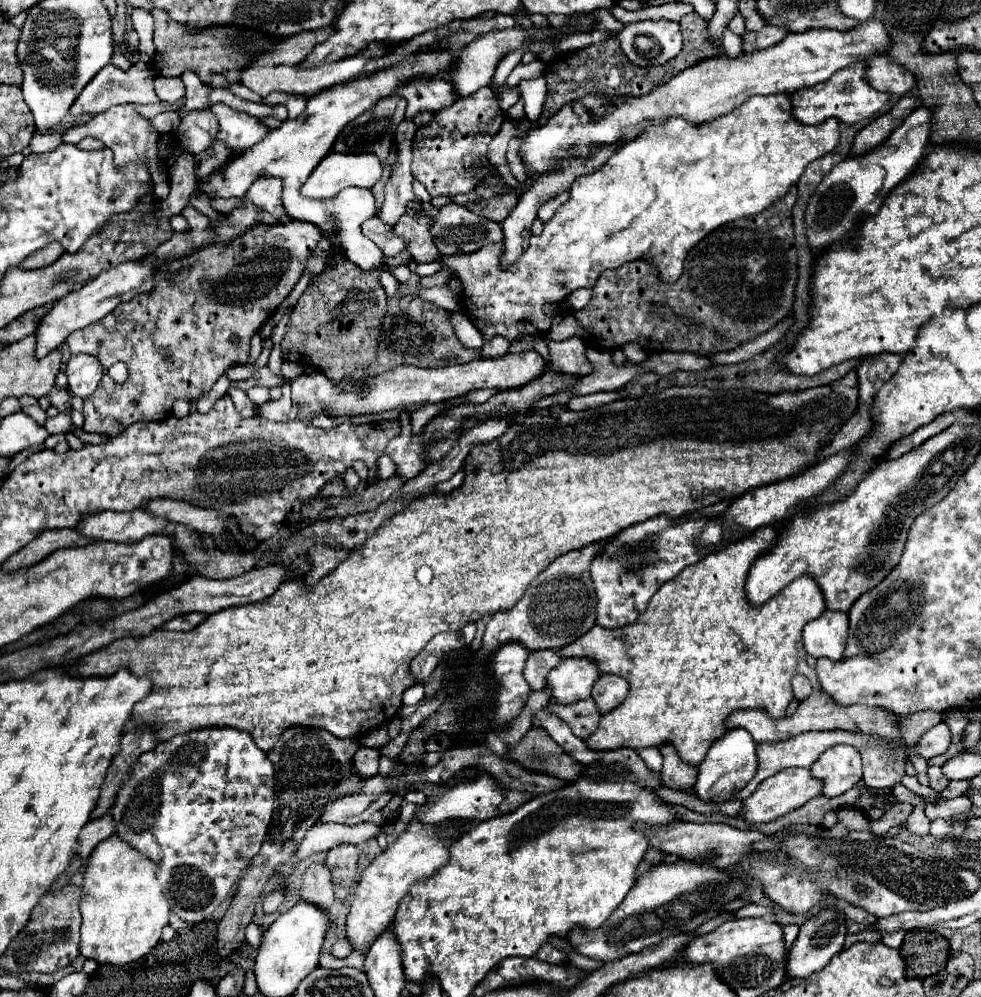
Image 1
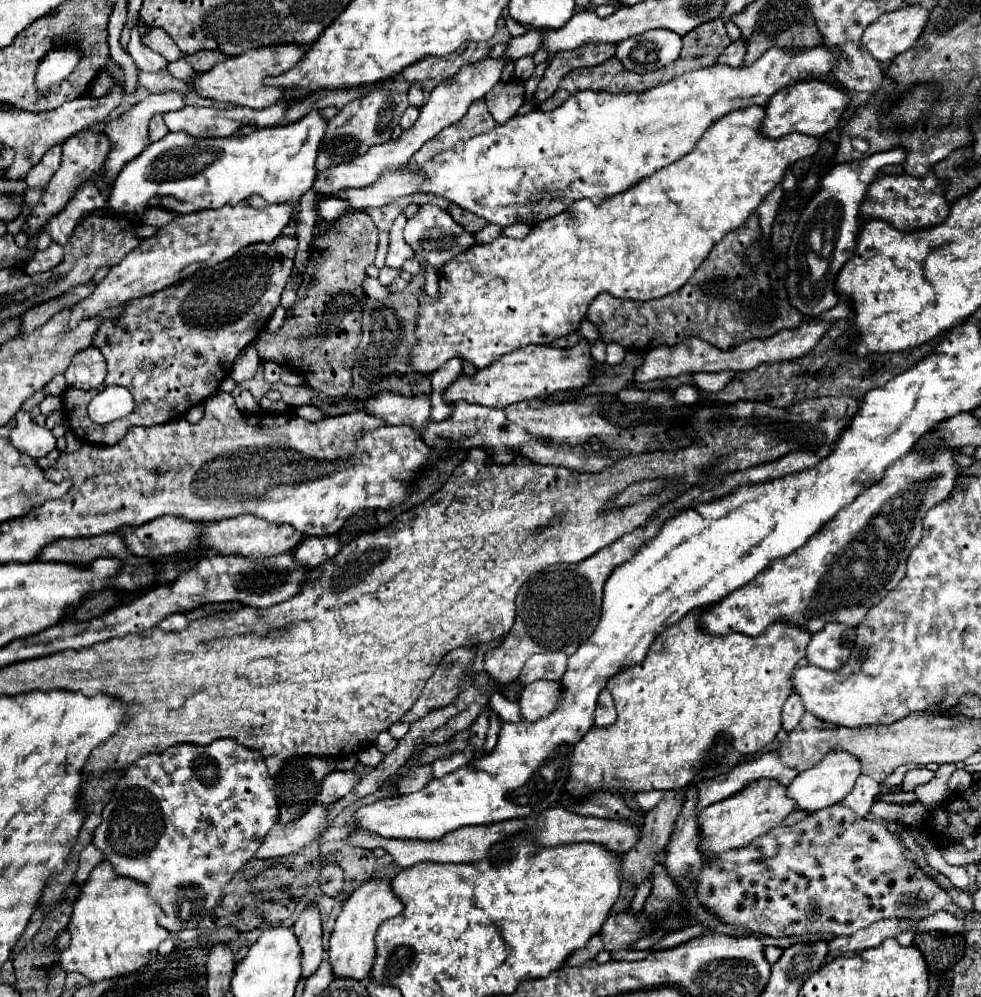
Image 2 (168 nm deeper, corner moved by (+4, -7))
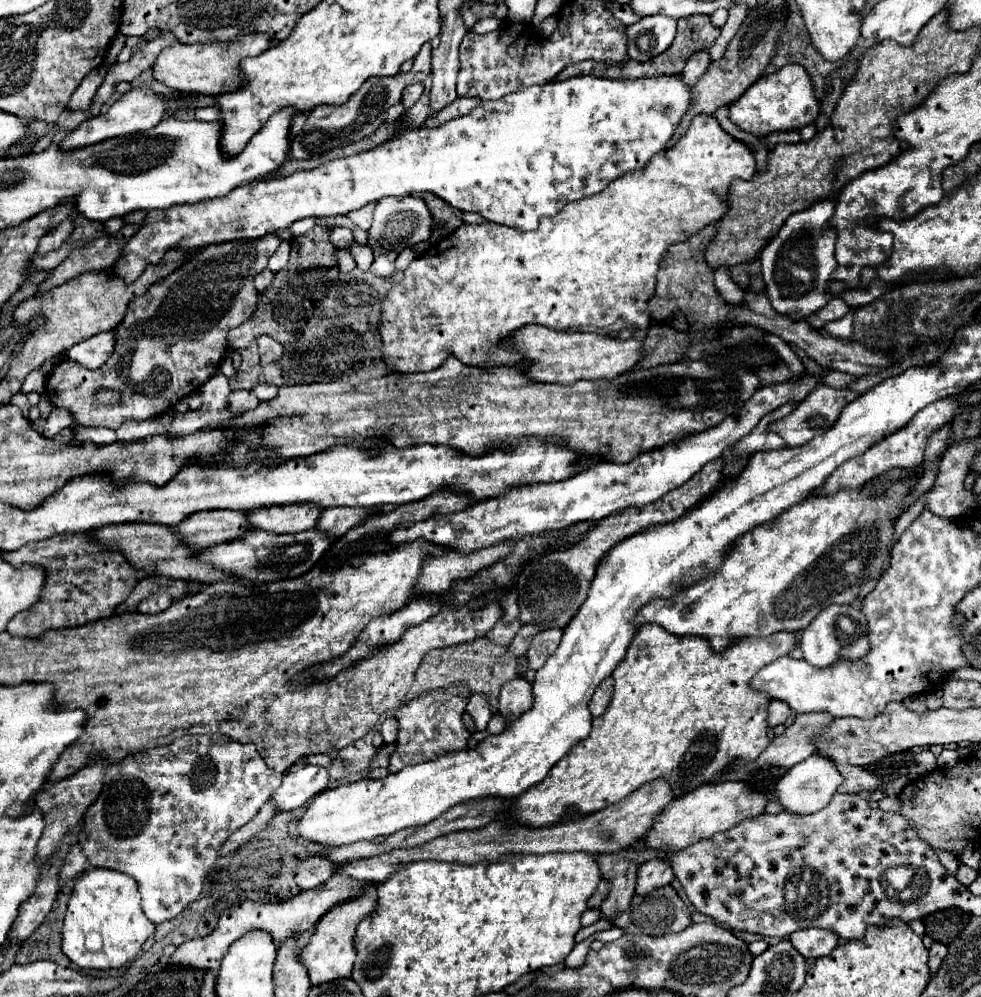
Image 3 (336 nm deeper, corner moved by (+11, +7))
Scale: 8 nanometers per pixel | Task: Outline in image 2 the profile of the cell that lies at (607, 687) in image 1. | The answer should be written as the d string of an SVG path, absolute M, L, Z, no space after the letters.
M603 688L599 698L597 698L597 708L595 708L595 726L609 726L613 724L617 718L615 712L615 702L611 698L611 694Z

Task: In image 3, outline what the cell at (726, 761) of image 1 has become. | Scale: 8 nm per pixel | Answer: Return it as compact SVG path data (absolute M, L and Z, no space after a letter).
M650 860L646 864L640 864L636 876L636 896L648 896L652 890L670 884L672 878L672 868L662 860Z

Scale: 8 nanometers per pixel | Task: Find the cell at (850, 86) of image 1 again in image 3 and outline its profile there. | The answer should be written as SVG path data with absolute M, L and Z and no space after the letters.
M788 64L774 74L762 76L756 80L736 102L730 104L728 118L744 132L750 132L756 138L764 138L772 132L800 130L808 122L812 124L818 116L818 100L808 78L808 72L802 66Z

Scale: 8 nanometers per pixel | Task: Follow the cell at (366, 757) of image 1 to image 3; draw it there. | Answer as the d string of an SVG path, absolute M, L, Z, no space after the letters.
M304 766L298 772L284 774L280 788L276 788L270 800L276 802L278 812L290 812L306 804L312 796L322 792L328 784L328 770L322 766Z

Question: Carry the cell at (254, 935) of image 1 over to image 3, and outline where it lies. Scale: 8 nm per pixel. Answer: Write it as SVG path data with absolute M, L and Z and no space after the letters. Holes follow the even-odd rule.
M92 868L84 872L84 876L80 876L74 884L64 918L62 950L78 968L122 968L138 958L144 940L154 934L154 928L156 926L144 916L140 908L140 894L136 892L136 882L130 876L124 876L116 870ZM86 944L100 948L90 952Z

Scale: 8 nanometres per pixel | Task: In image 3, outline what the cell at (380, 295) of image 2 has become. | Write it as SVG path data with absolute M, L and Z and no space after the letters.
M336 248L334 250L334 260L336 260L336 266L342 270L342 272L350 272L356 268L354 260L352 260L352 254L350 252L342 252L342 248Z

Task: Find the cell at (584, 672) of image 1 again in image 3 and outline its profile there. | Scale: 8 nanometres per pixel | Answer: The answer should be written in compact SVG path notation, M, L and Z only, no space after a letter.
M516 678L502 686L498 714L502 714L506 720L516 720L528 710L528 706L532 706L532 684L526 678Z

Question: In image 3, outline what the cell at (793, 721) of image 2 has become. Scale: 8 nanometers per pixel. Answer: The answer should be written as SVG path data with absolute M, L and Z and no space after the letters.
M772 700L770 706L768 706L768 726L774 728L774 726L778 726L778 724L784 724L790 714L792 714L792 712L790 712L788 704L780 704L778 700Z

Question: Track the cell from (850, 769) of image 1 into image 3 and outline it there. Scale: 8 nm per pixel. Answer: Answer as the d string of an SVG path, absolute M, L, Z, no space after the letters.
M812 754L810 758L802 760L794 768L790 768L786 772L786 776L776 784L776 798L780 800L780 804L784 806L786 812L812 814L812 812L822 810L830 802L832 794L836 792L836 788L840 784L842 784L842 776L836 770L834 762L830 762L830 760L826 760L826 758L818 756L818 754Z

